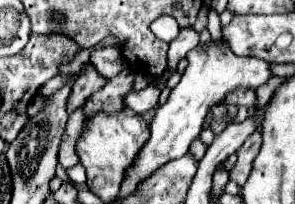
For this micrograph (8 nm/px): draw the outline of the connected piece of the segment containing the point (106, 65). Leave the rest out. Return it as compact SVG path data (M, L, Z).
M99 49L91 53L91 61L93 67L99 71L99 75L103 75L105 79L111 79L115 75L119 75L119 71L125 69L125 59L121 55L119 49Z

